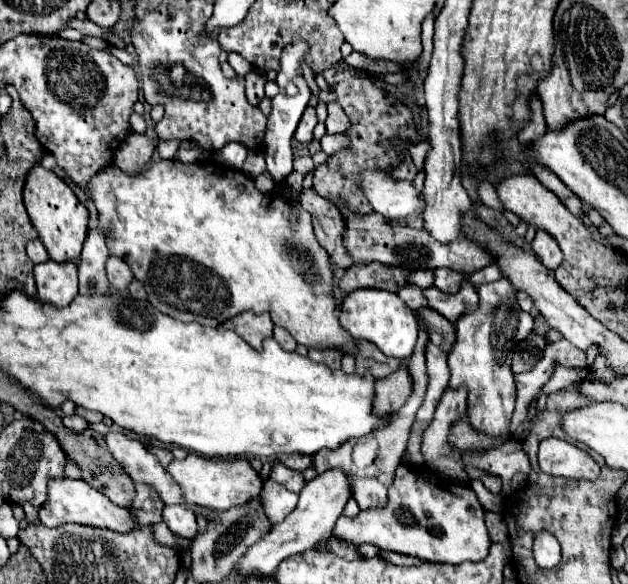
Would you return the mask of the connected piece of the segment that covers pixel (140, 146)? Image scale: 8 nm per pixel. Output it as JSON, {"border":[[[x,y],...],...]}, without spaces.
{"border":[[[131,133],[115,149],[113,163],[121,167],[125,173],[139,173],[149,163],[153,151],[155,151],[155,143],[151,137]]]}

